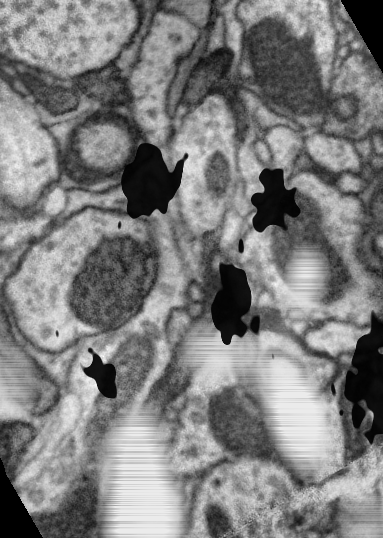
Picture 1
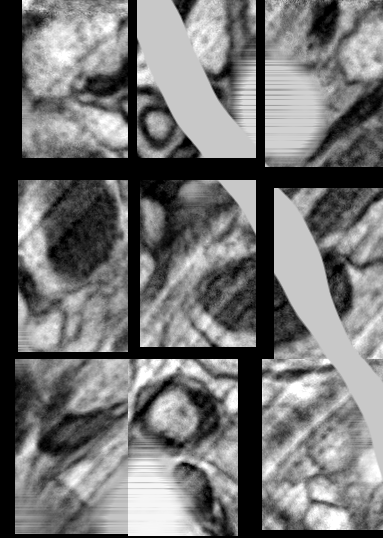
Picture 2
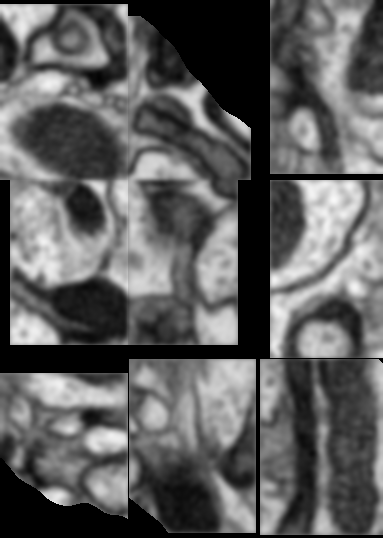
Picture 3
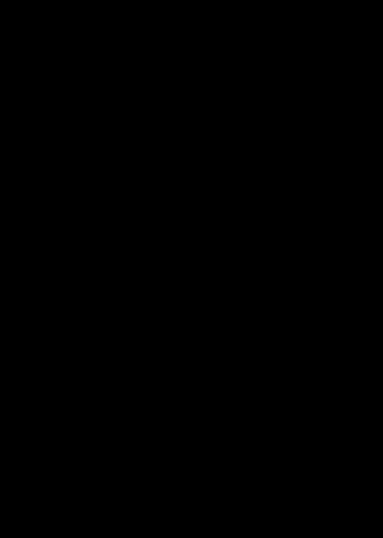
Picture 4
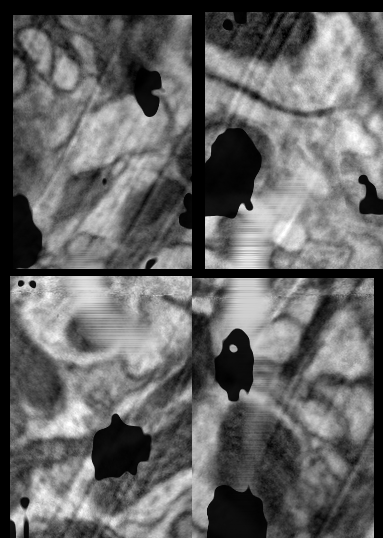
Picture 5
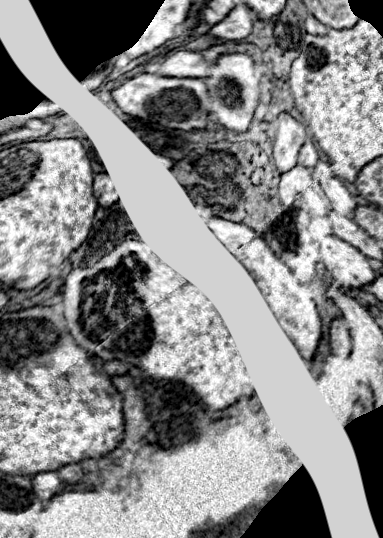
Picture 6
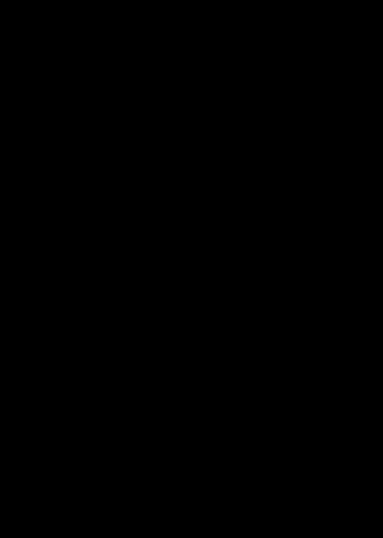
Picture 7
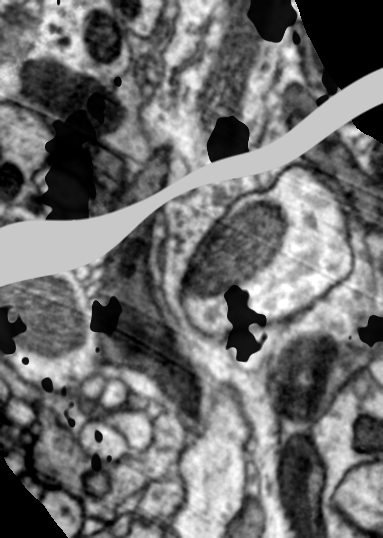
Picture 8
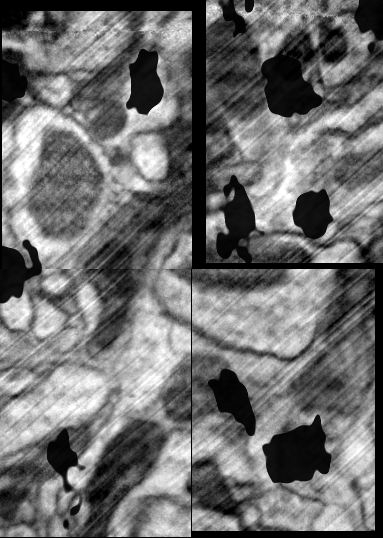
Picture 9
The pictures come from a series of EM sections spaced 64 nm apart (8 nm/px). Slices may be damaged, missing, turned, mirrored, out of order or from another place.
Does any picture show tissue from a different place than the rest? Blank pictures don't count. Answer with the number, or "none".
6

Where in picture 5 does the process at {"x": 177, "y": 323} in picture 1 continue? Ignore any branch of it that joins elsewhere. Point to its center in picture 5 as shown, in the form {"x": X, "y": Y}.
{"x": 59, "y": 474}

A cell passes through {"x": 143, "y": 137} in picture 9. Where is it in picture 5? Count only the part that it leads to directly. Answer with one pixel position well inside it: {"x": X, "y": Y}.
{"x": 318, "y": 418}

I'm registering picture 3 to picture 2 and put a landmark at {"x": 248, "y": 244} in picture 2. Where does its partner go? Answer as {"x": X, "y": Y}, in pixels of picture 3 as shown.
{"x": 357, "y": 12}

